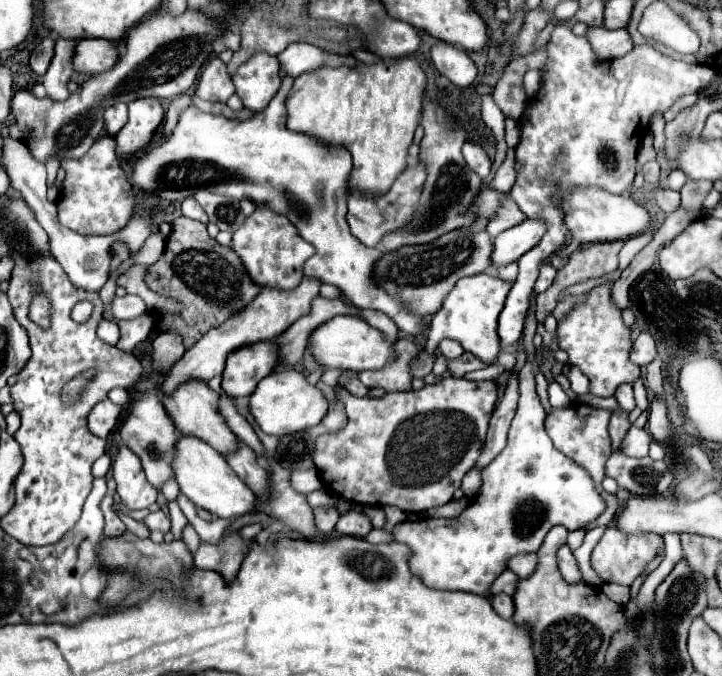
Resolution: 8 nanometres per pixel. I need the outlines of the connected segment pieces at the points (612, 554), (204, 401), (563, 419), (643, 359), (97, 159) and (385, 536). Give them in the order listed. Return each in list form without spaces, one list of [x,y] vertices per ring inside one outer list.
[[[609,526],[605,534],[601,536],[599,544],[595,546],[591,554],[591,566],[593,570],[601,576],[603,582],[615,582],[623,586],[631,586],[633,580],[647,568],[647,564],[657,556],[657,552],[663,546],[663,538],[657,534],[637,534],[637,536],[627,536],[619,532],[617,528]]]
[[[191,380],[181,384],[177,392],[173,392],[171,396],[163,396],[163,406],[183,436],[205,440],[211,448],[215,448],[221,456],[225,456],[225,452],[233,452],[233,448],[237,448],[237,436],[229,430],[229,426],[225,424],[225,418],[217,410],[217,400],[219,400],[219,394],[213,392],[205,382]]]
[[[567,404],[563,408],[551,408],[545,420],[545,430],[549,438],[553,440],[553,446],[569,456],[575,464],[585,468],[593,480],[603,480],[605,472],[603,466],[607,458],[611,456],[611,440],[607,434],[607,424],[609,424],[609,412],[599,410],[587,404]]]
[[[641,332],[637,336],[637,340],[633,342],[633,348],[631,348],[631,362],[637,362],[641,368],[649,366],[655,358],[657,350],[655,350],[655,340],[651,338],[651,334],[647,332]]]
[[[109,136],[97,138],[93,148],[89,148],[85,156],[77,160],[61,160],[61,166],[65,170],[63,188],[57,198],[57,212],[59,212],[61,226],[71,228],[85,236],[91,236],[91,234],[107,236],[127,226],[129,218],[135,212],[137,198],[115,154],[113,138]]]
[[[373,528],[369,532],[369,536],[365,536],[367,542],[373,542],[373,544],[381,544],[381,542],[391,542],[393,540],[393,534],[385,532],[385,530],[379,530],[379,528]]]

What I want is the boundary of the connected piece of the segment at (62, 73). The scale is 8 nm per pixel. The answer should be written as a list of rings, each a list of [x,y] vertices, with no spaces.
[[[57,38],[57,42],[55,42],[55,56],[51,60],[49,70],[41,78],[41,82],[47,90],[47,96],[51,100],[65,100],[65,96],[69,96],[67,82],[73,74],[73,66],[71,66],[73,46],[75,46],[75,40]]]

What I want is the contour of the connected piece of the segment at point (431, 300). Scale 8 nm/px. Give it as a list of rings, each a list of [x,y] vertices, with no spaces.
[[[459,228],[429,244],[403,246],[397,252],[383,254],[375,264],[375,282],[395,298],[401,298],[413,314],[431,316],[441,308],[457,280],[489,272],[489,252],[493,252],[493,240],[487,230],[471,232],[471,228]]]

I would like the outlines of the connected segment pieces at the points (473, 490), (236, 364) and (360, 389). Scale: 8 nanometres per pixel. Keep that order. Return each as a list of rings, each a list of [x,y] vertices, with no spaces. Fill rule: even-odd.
[[[469,470],[463,478],[463,484],[461,484],[461,490],[465,492],[467,498],[473,498],[481,488],[481,472],[477,470]]]
[[[273,342],[243,346],[227,356],[221,388],[231,398],[243,398],[253,392],[257,382],[277,368],[277,350]]]
[[[345,372],[343,376],[347,376],[343,384],[345,384],[345,388],[347,388],[349,392],[353,392],[355,396],[369,396],[369,388],[359,382],[359,378],[357,378],[355,372]]]

